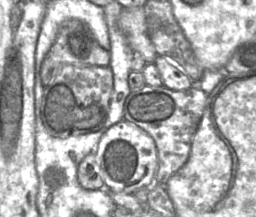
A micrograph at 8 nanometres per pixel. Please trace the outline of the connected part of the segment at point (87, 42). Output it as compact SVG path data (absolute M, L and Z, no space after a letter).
M71 19L61 25L55 42L43 60L41 80L45 87L64 64L79 67L108 66L110 51L101 47L84 23Z

